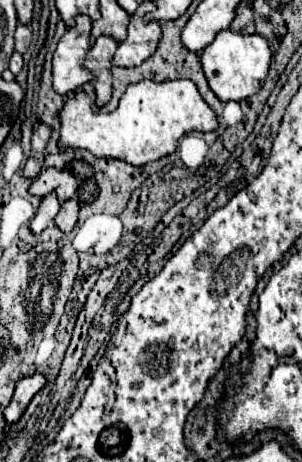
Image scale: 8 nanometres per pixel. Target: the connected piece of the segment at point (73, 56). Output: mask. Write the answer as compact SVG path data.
M76 16L76 26L68 28L56 46L52 58L52 86L58 94L70 94L92 80L92 72L82 68L82 60L90 48L90 26L92 20L88 16Z

